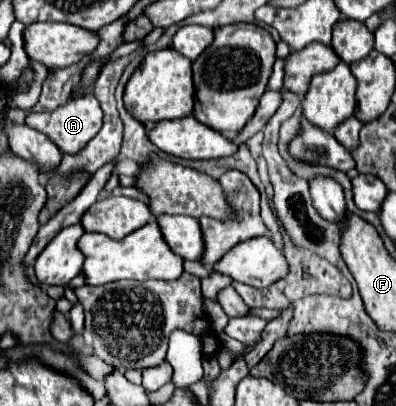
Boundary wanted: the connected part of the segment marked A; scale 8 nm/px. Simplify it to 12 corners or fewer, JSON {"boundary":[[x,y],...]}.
{"boundary":[[94,95],[70,99],[26,123],[64,153],[76,153],[102,127]]}

